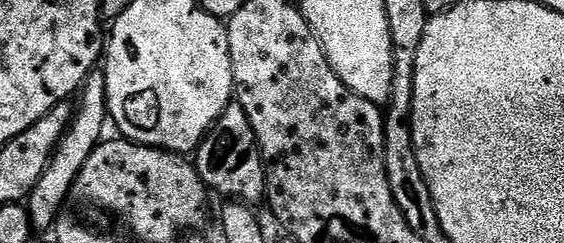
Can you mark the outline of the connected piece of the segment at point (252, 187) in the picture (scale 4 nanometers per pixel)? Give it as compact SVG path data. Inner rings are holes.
M239 102L221 112L221 116L213 124L213 128L203 137L203 142L193 154L193 165L201 176L203 185L208 191L224 194L224 199L242 202L244 204L262 203L267 192L267 170L263 167L263 153L259 150L259 141L253 132L253 124L249 124L249 116L245 116L245 108Z

